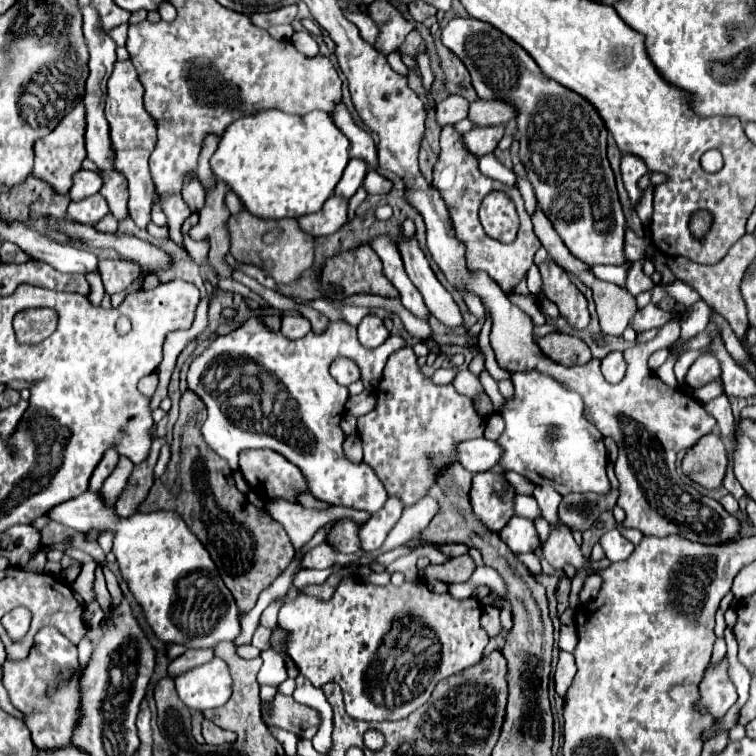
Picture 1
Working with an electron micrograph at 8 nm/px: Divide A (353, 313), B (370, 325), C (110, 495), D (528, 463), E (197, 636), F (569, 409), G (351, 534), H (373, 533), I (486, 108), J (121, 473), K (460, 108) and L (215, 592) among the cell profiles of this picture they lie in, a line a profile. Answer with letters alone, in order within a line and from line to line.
A
B
C J
D F
E L
G
H
I
K

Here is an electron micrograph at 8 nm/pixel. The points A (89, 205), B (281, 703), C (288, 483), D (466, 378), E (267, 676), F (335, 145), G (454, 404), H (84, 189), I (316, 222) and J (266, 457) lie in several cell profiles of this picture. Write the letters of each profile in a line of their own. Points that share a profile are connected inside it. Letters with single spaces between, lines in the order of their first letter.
A
B
C J
D
E
F
G
H
I

